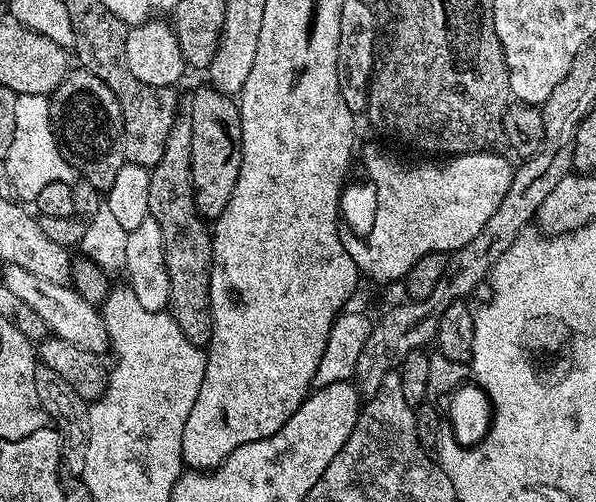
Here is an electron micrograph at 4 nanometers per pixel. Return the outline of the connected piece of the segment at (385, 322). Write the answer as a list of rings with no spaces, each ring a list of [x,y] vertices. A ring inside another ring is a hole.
[[[525,159],[520,162],[521,166],[519,164],[516,166],[511,187],[507,187],[507,195],[503,195],[503,203],[499,203],[495,215],[491,215],[491,219],[483,223],[483,231],[479,231],[479,235],[475,235],[471,243],[467,243],[449,257],[447,271],[443,279],[439,279],[439,287],[435,287],[435,291],[431,291],[427,299],[397,305],[374,322],[371,335],[367,337],[366,346],[359,355],[353,376],[362,398],[368,399],[377,394],[383,379],[389,372],[398,368],[411,351],[422,349],[428,346],[428,342],[430,344],[434,340],[441,312],[451,303],[466,300],[469,297],[468,293],[480,281],[482,284],[488,278],[499,255],[503,255],[503,251],[507,251],[507,247],[511,247],[511,243],[515,243],[515,239],[530,228],[543,199],[551,195],[554,182],[552,178],[544,179],[549,173],[548,167],[541,165],[537,168],[535,162],[533,159]]]

